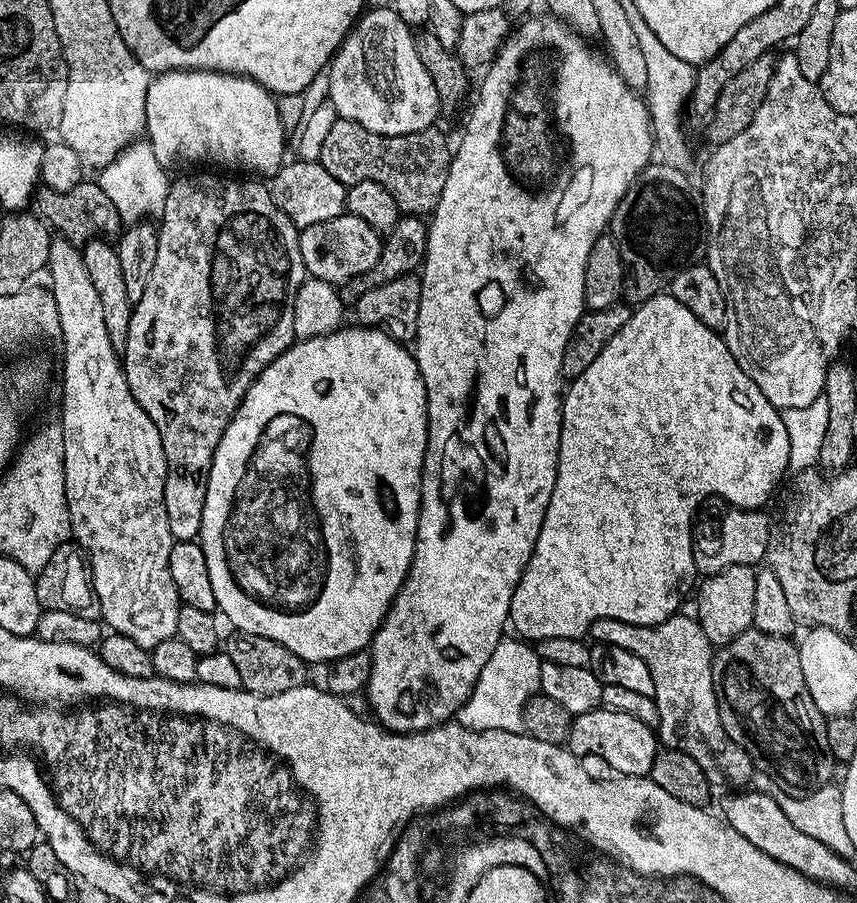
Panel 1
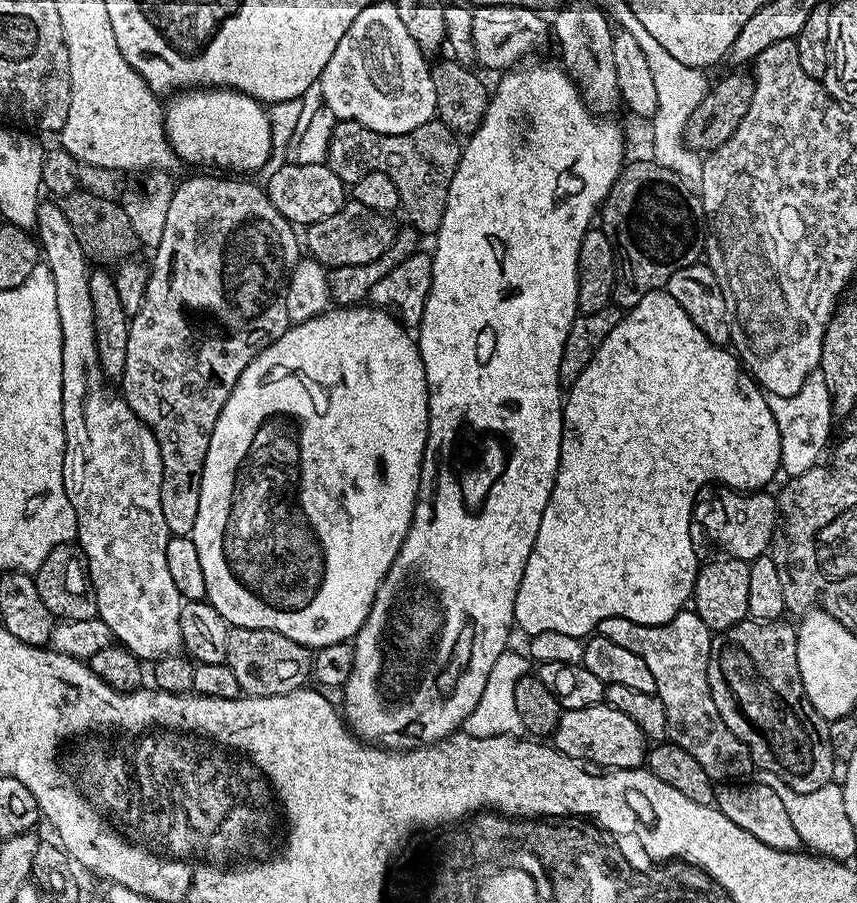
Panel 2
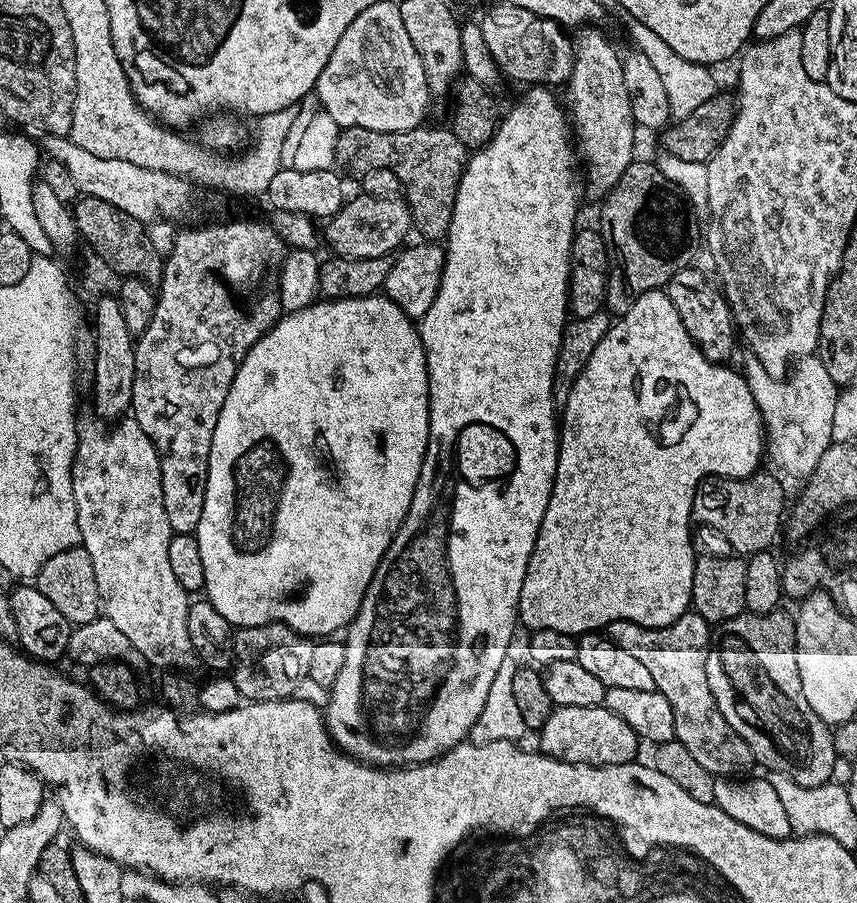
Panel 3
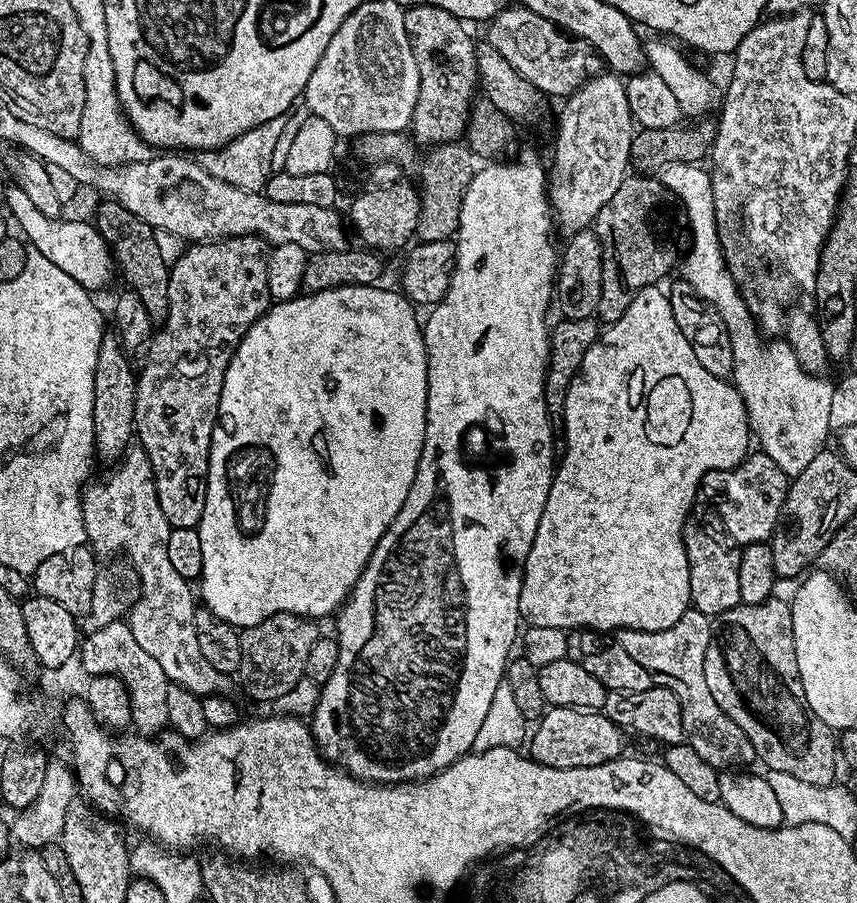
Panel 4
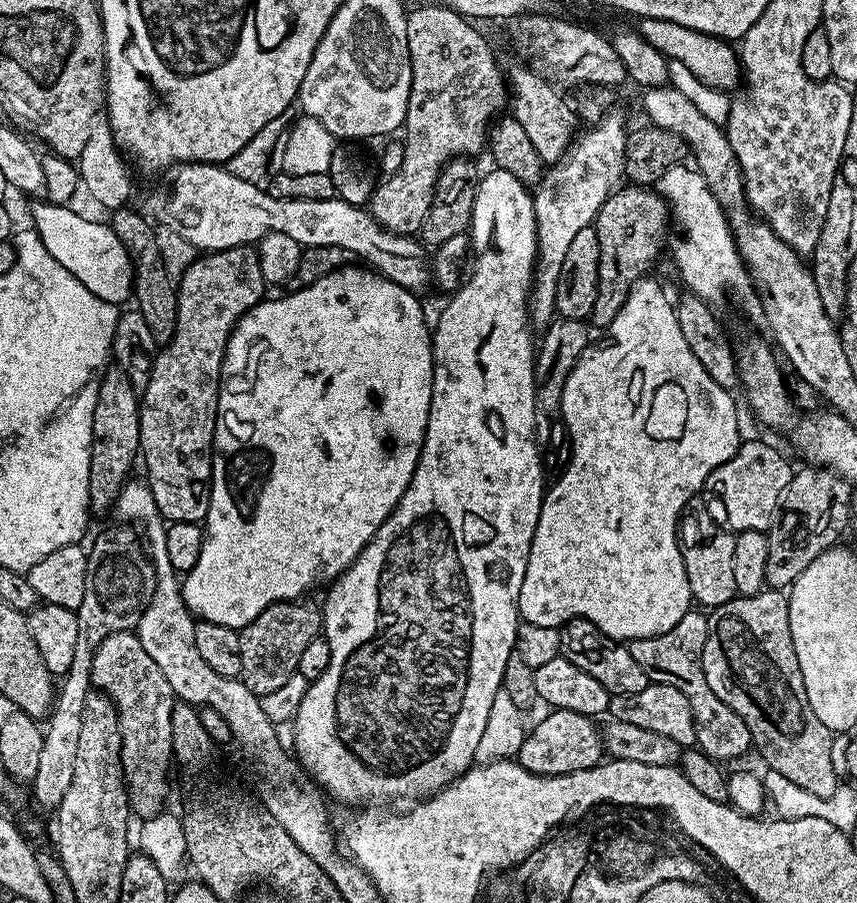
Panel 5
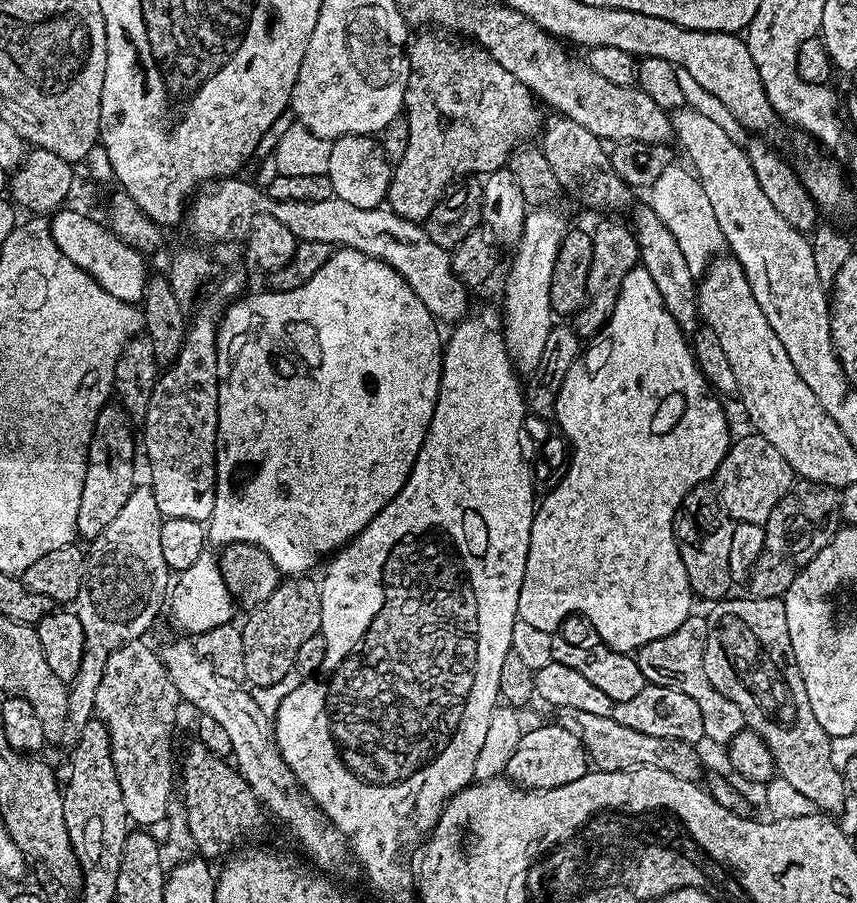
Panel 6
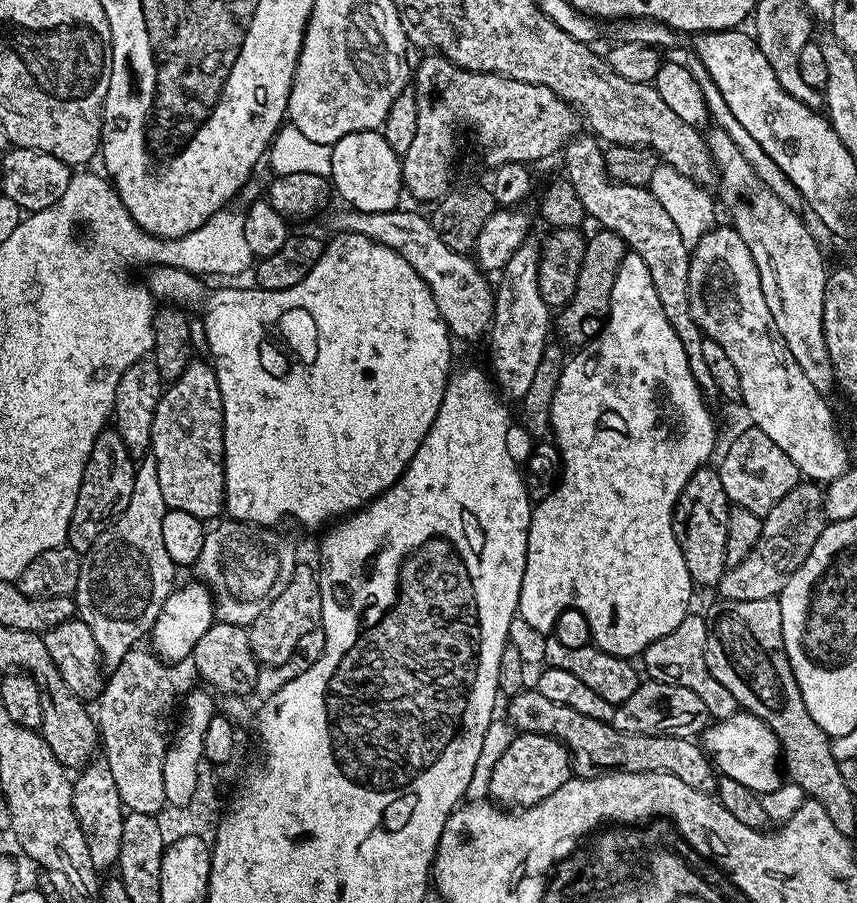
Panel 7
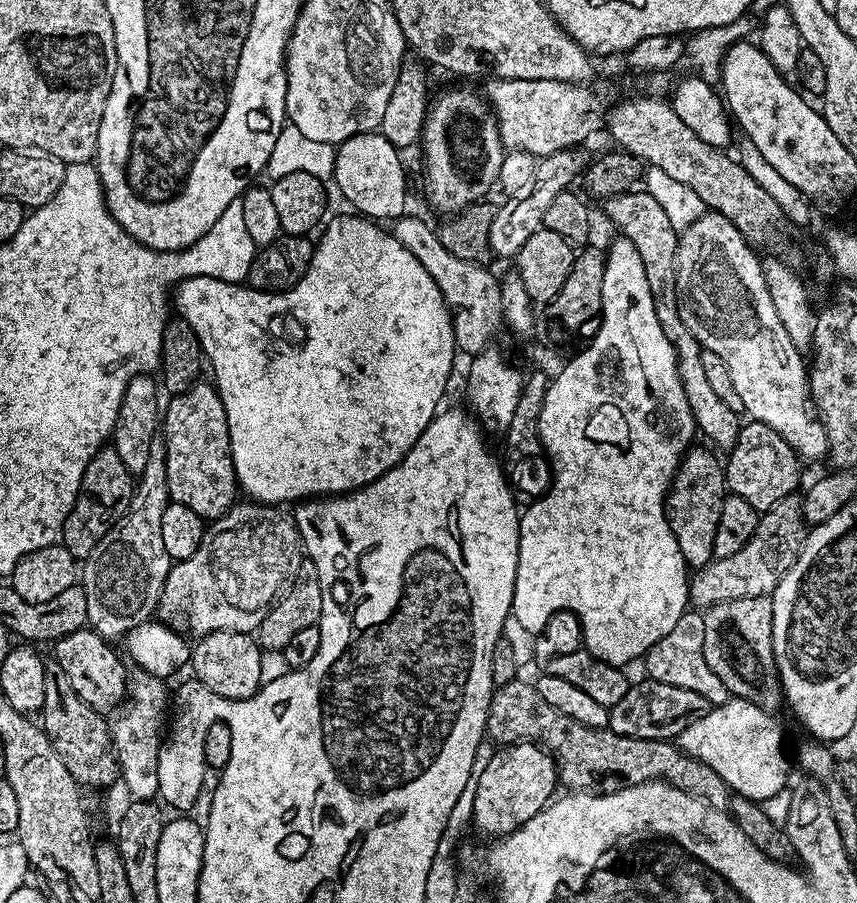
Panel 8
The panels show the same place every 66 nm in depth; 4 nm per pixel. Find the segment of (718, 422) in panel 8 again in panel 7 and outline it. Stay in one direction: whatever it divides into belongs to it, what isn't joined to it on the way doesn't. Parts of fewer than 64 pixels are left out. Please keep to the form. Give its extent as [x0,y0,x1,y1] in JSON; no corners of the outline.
[562,135,717,397]

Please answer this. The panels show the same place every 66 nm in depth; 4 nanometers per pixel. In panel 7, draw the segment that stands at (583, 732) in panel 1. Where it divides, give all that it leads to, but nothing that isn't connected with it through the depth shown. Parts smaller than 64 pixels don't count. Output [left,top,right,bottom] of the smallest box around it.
[488,732,573,810]

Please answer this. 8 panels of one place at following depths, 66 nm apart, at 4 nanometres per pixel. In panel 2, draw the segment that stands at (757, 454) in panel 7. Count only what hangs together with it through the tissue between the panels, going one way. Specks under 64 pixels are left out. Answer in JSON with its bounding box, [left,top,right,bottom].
[692,484,776,560]

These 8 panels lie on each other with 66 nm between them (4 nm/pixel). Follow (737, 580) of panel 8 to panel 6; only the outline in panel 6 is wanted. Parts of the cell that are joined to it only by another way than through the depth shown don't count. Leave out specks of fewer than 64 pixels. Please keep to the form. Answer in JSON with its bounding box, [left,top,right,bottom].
[746,480,841,597]

